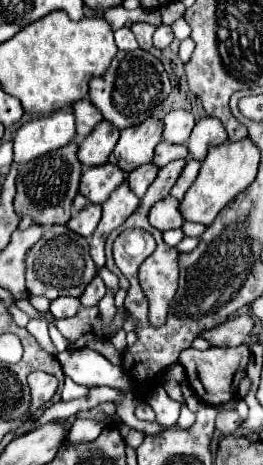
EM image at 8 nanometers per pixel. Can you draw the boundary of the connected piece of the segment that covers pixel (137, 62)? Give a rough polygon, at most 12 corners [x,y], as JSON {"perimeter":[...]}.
{"perimeter":[[117,52],[89,98],[117,128],[141,124],[169,96],[163,64]]}

